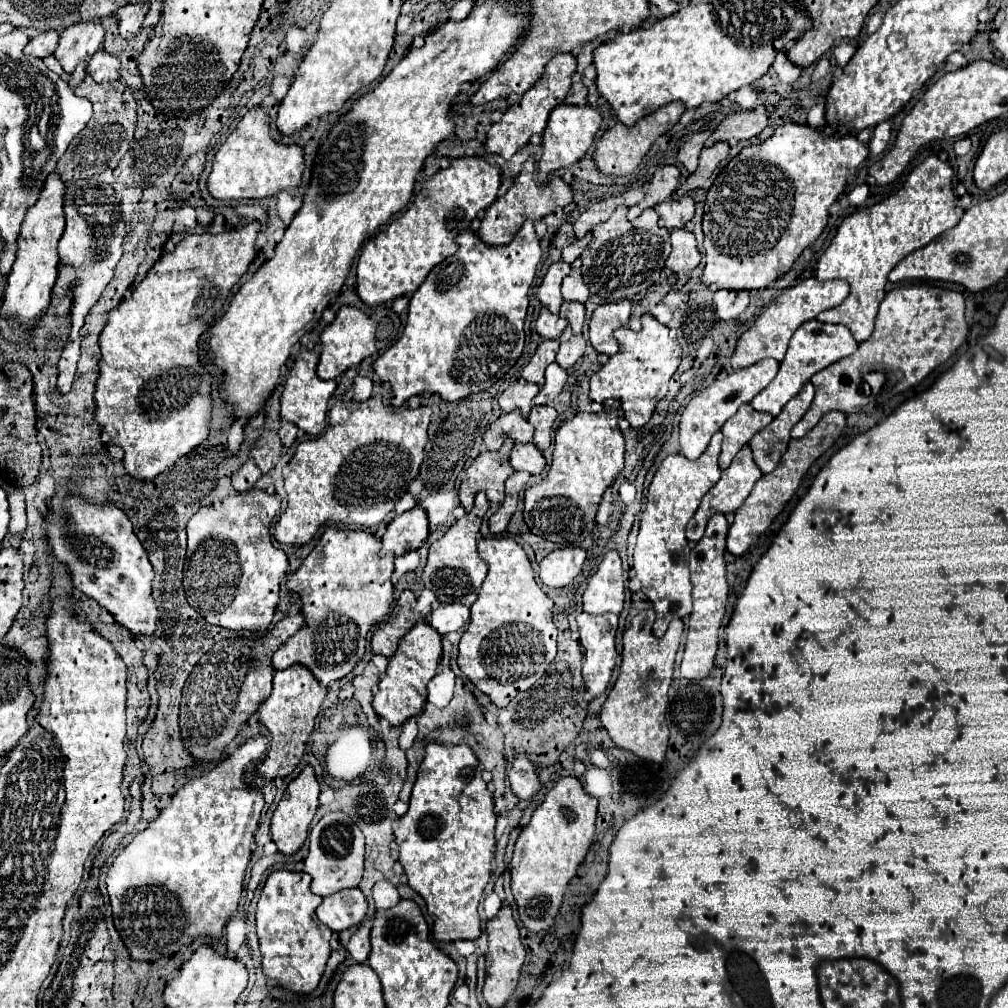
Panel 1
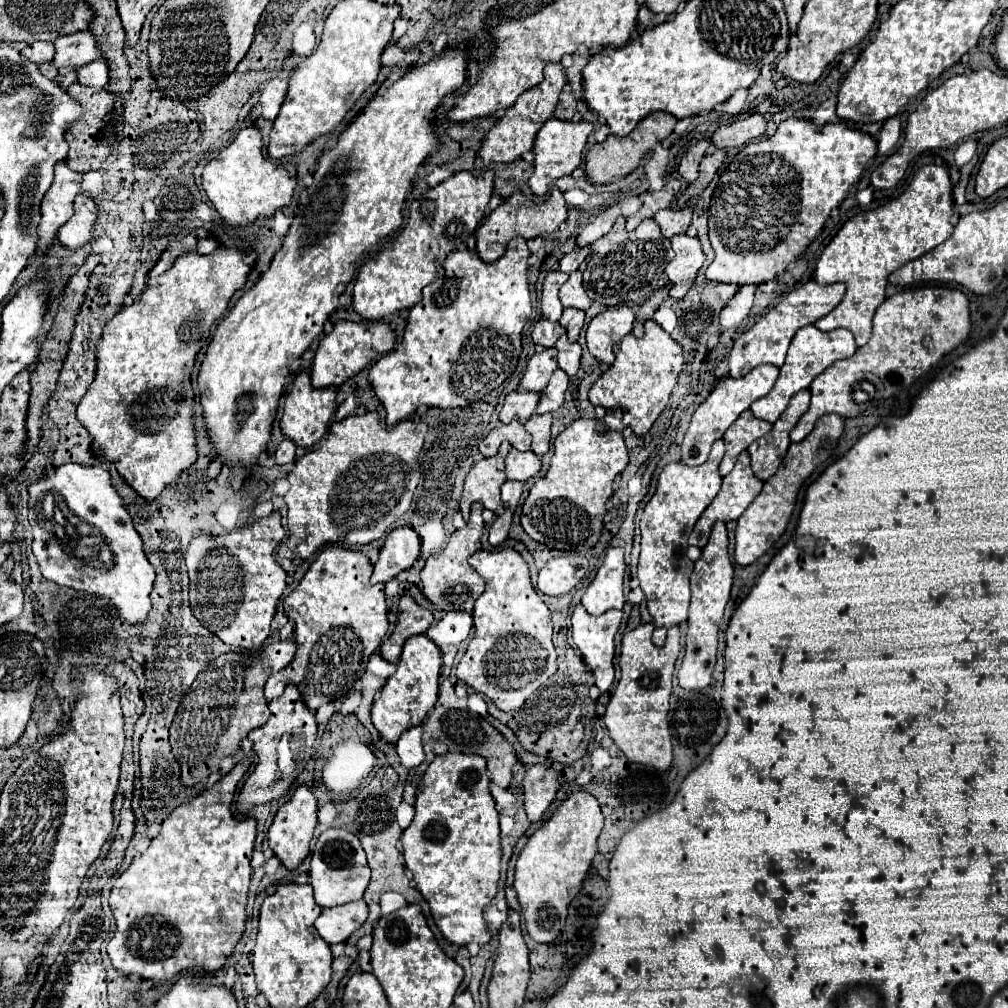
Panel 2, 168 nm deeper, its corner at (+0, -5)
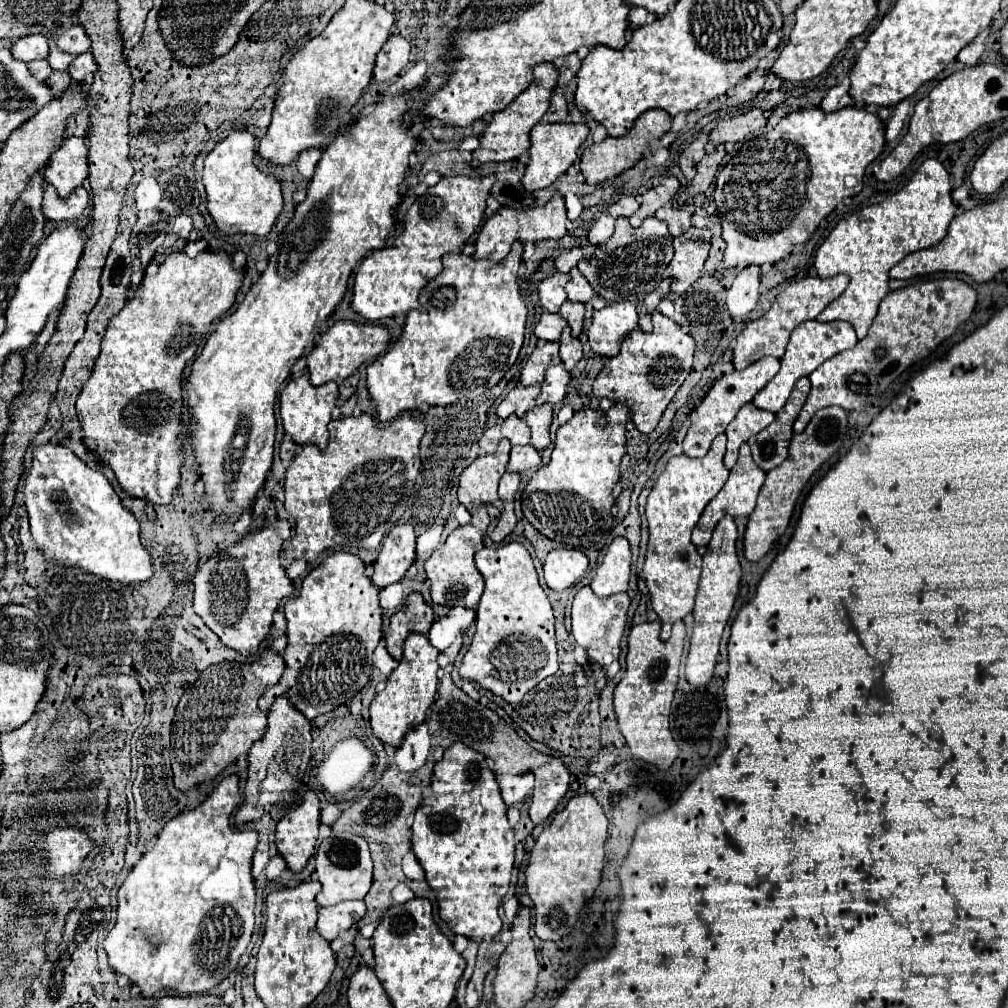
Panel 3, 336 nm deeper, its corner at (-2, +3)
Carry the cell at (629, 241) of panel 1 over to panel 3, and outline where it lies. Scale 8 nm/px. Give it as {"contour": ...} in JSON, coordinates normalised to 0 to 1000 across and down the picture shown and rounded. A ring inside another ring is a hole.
{"contour":[[[649,214],[639,216],[637,224],[633,226],[627,226],[623,216],[613,216],[607,236],[595,242],[587,256],[573,260],[573,268],[585,280],[589,290],[601,296],[603,300],[625,298],[633,302],[639,298],[643,290],[653,286],[653,282],[659,278],[659,270],[665,262],[667,252],[669,252],[667,234],[661,222],[655,220],[653,216]]]}

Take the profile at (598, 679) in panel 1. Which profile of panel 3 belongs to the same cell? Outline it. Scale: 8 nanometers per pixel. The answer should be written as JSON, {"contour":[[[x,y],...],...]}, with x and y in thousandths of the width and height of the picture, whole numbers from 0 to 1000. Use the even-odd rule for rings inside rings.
{"contour":[[[579,581],[569,597],[567,597],[567,629],[571,633],[571,637],[583,647],[585,655],[595,659],[597,665],[601,667],[603,673],[609,673],[615,665],[613,659],[613,651],[615,651],[615,633],[621,621],[621,607],[625,601],[625,593],[623,589],[609,589],[605,593],[591,593],[589,587]]]}

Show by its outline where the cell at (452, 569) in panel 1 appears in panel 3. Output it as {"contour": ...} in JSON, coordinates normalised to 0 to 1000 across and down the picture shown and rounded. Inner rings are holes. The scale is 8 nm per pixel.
{"contour":[[[474,502],[468,508],[468,516],[462,522],[454,522],[440,538],[438,544],[431,546],[431,550],[421,558],[425,575],[427,575],[427,587],[429,595],[433,599],[440,601],[462,601],[462,603],[472,603],[476,597],[476,591],[480,587],[480,573],[470,562],[470,548],[474,540],[478,538],[478,532],[482,530],[482,524],[486,520],[484,508],[480,502]]]}

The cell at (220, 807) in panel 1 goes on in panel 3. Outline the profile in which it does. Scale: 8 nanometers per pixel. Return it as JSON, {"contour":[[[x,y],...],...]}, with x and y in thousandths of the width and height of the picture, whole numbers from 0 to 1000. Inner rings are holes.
{"contour":[[[228,768],[224,770],[212,784],[210,788],[206,788],[206,792],[187,804],[187,806],[179,806],[177,810],[173,810],[171,813],[165,815],[161,827],[157,829],[155,833],[155,839],[141,849],[141,853],[129,863],[129,867],[125,869],[125,873],[121,875],[121,879],[117,881],[117,911],[115,911],[115,919],[111,921],[111,925],[107,927],[107,931],[103,933],[103,942],[107,946],[107,954],[109,958],[119,964],[119,966],[125,966],[129,970],[129,974],[137,976],[141,980],[141,988],[151,988],[153,984],[157,984],[159,980],[171,980],[179,986],[200,986],[200,984],[206,984],[208,980],[216,978],[236,956],[236,950],[240,948],[240,944],[244,942],[246,935],[248,935],[248,929],[250,929],[250,923],[252,923],[252,871],[250,871],[250,849],[252,849],[252,843],[254,843],[254,835],[256,835],[256,827],[254,823],[248,823],[248,821],[240,821],[240,819],[234,819],[230,815],[230,810],[232,810],[232,802],[236,802],[240,798],[240,792],[238,792],[238,784],[236,784],[236,768]],[[210,905],[210,927],[202,927],[204,923],[200,923],[200,917],[206,913]]]}

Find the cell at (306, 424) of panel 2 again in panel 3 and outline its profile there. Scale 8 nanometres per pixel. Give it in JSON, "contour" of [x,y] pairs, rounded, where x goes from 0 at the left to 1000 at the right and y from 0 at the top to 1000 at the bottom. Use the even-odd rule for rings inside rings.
{"contour":[[[298,373],[294,377],[288,377],[278,391],[278,413],[280,413],[280,423],[282,423],[284,431],[294,440],[321,442],[325,438],[325,425],[323,423],[329,417],[327,409],[333,403],[333,395],[335,395],[333,379],[310,383],[306,373]]]}

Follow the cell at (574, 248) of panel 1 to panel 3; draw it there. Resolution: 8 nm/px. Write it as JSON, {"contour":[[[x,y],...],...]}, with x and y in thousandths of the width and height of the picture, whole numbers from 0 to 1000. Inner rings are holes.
{"contour":[[[567,246],[567,248],[560,248],[554,256],[552,256],[552,260],[550,260],[550,264],[552,264],[552,268],[554,270],[565,270],[575,258],[579,258],[581,256],[581,252],[579,252],[579,246]]]}

